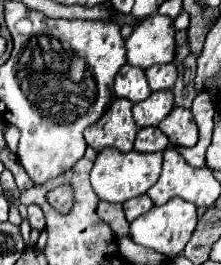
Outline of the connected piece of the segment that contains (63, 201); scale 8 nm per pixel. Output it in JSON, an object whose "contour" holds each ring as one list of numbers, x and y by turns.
{"contour":[[62,185,47,194,47,201,59,213,69,213,73,207,74,195,70,185]]}

